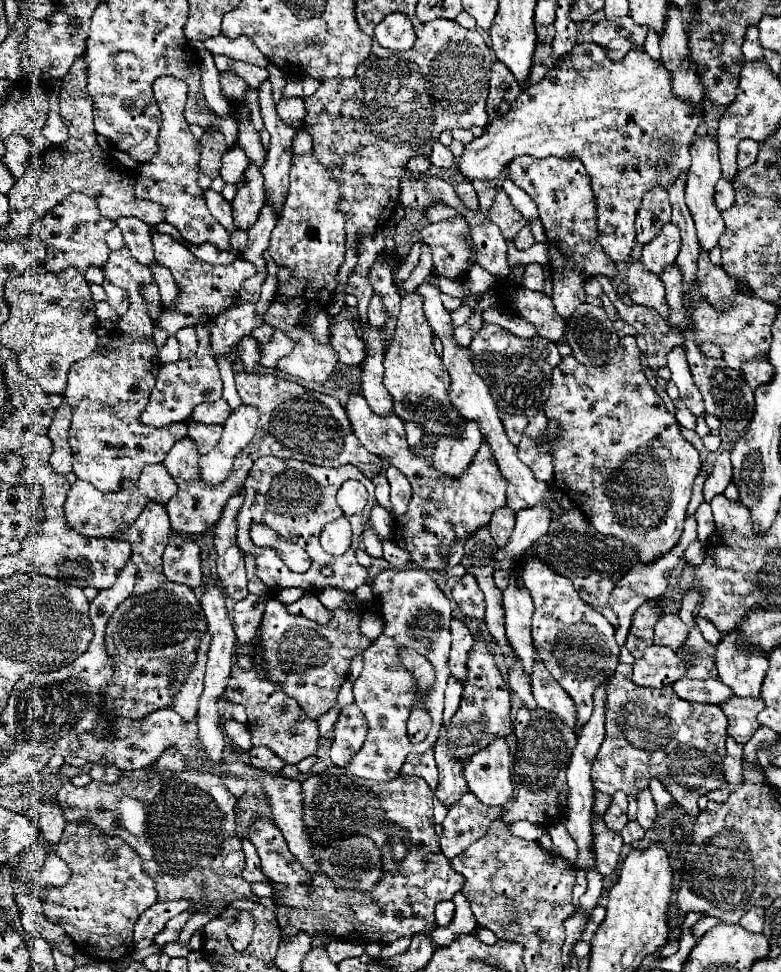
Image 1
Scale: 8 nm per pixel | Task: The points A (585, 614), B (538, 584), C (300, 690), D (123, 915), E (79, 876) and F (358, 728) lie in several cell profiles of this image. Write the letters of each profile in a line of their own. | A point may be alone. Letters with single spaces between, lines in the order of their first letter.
A B
C
D E
F

